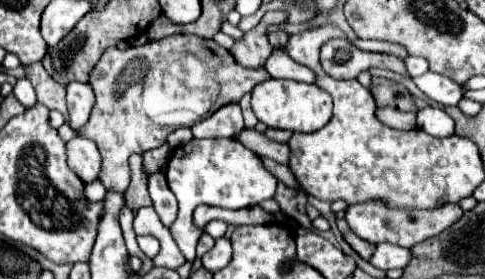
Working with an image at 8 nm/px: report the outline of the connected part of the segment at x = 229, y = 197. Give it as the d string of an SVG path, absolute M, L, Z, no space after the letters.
M192 139L190 143L176 147L168 161L166 179L180 207L178 219L170 231L188 261L196 259L196 245L204 233L204 229L196 227L192 221L192 213L198 205L212 205L222 209L252 207L264 199L272 199L278 183L278 179L264 169L260 157L236 139Z

